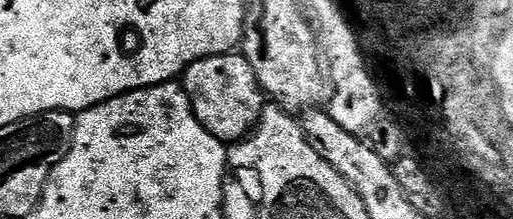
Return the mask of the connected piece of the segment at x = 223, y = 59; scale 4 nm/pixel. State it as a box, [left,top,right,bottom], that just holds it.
[183,52,267,142]

